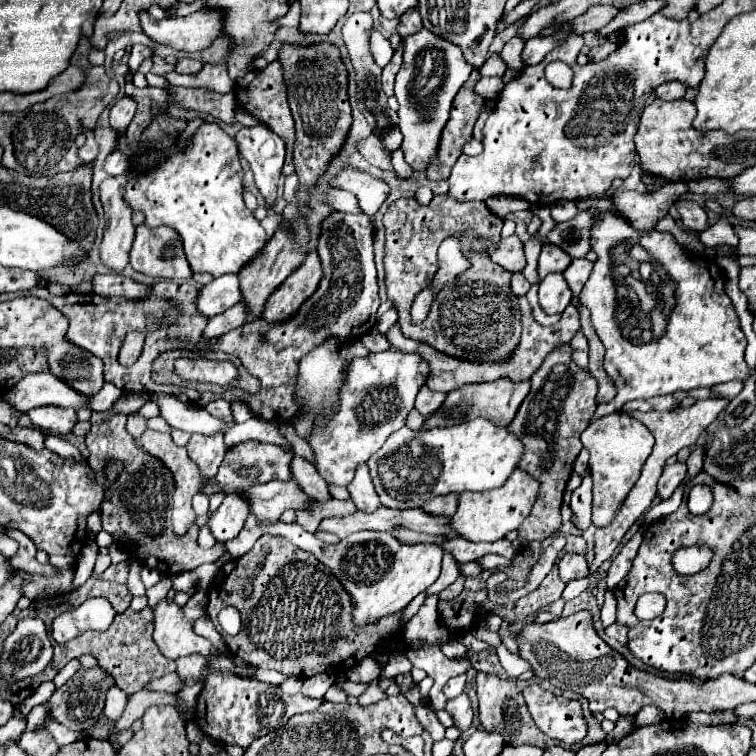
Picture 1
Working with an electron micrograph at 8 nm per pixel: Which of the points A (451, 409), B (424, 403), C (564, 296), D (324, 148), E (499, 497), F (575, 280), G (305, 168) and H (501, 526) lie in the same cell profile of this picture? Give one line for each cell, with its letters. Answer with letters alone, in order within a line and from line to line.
A
B
C
D G
E H
F

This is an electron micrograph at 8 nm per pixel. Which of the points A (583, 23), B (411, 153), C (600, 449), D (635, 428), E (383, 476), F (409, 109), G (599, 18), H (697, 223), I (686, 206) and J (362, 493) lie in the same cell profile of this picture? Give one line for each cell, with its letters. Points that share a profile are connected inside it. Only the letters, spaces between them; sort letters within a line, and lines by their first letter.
A G
B F
C D
E
H I
J

